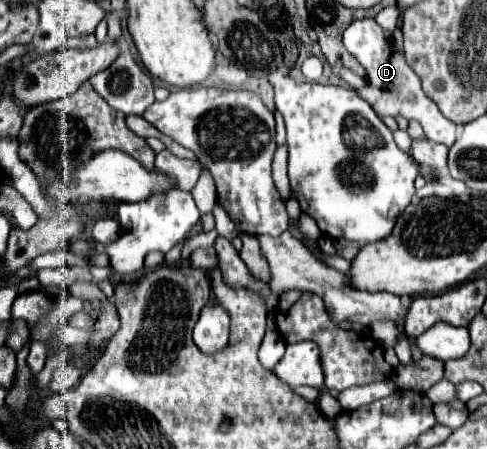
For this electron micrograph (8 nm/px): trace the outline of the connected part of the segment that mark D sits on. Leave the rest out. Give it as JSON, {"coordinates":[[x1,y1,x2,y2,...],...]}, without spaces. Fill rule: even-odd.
{"coordinates":[[357,19,353,21,345,33,343,33,343,45,347,47,347,51,363,65,365,69,365,87,355,89,357,95,361,95,379,117,405,117,405,119,415,119,421,123,425,135,435,141,435,143,443,143,447,147,451,147,457,139,457,125,453,121,449,121,447,117,443,117,443,113,435,107,435,103,425,95,423,87,421,87,421,79,417,77,417,73,407,65,403,53,399,51,399,47,385,37,385,31,381,29,381,25,375,19]]}

